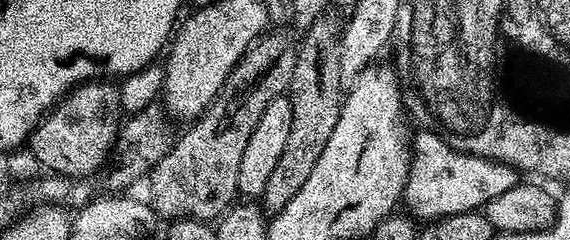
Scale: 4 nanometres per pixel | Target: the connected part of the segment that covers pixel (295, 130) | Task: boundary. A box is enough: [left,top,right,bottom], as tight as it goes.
[261,18,341,214]

